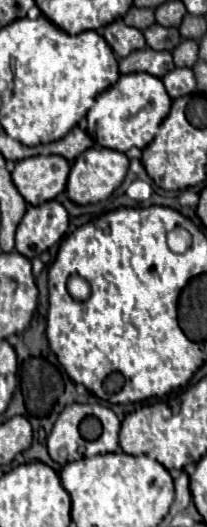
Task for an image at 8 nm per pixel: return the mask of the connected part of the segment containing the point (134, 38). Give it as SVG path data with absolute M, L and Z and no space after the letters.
M117 20L109 26L105 26L103 38L111 46L111 50L115 52L117 58L129 56L133 50L141 50L141 48L147 46L143 32L137 30L137 28L129 28L123 20Z

